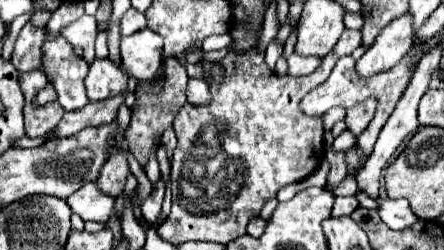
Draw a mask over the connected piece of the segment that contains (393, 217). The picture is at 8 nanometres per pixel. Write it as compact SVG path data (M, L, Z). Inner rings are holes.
M376 200L380 204L378 214L380 218L394 230L394 228L406 228L414 222L418 222L418 216L410 212L410 206L406 202L390 202L390 200Z

